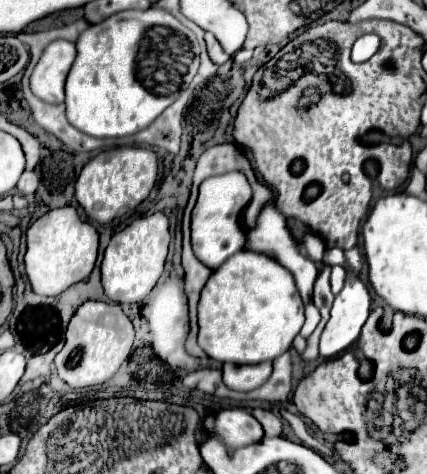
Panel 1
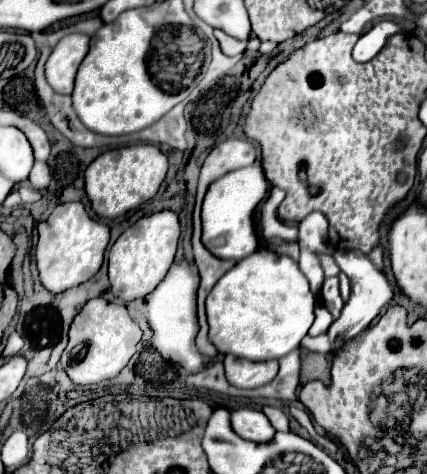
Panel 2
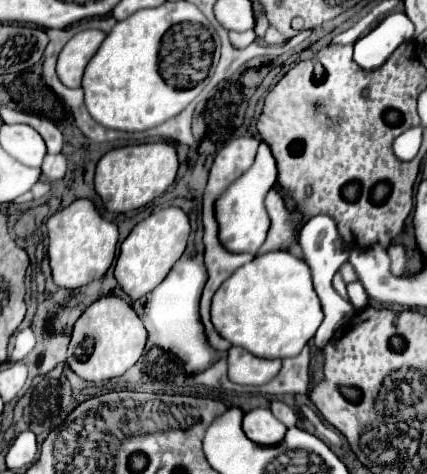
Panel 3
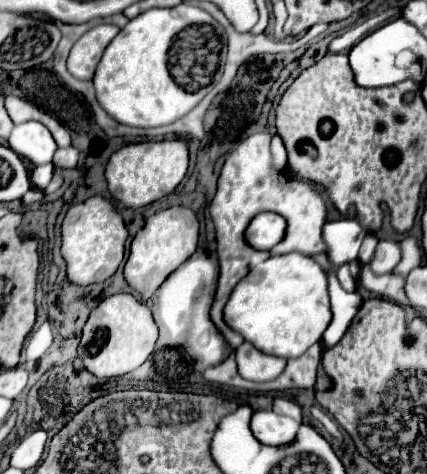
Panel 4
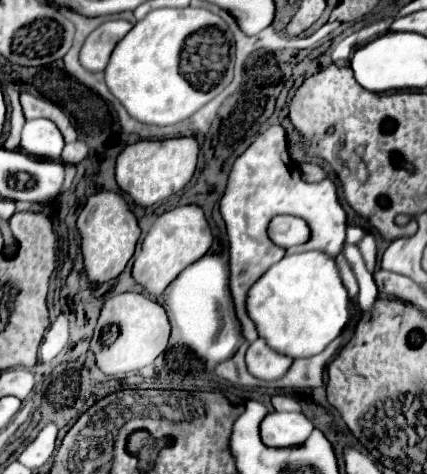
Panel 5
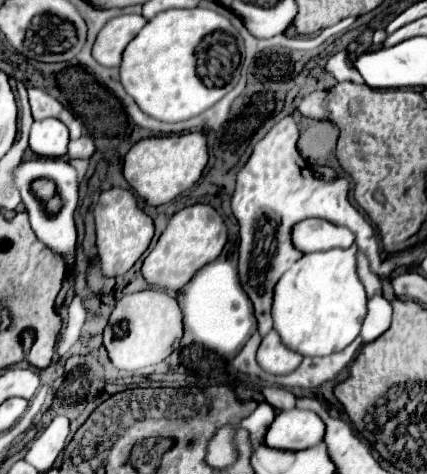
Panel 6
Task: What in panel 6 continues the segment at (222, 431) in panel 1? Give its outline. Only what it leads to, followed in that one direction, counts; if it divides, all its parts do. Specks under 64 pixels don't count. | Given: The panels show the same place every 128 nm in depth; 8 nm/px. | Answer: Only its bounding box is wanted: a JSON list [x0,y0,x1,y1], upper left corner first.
[266,410,324,450]

